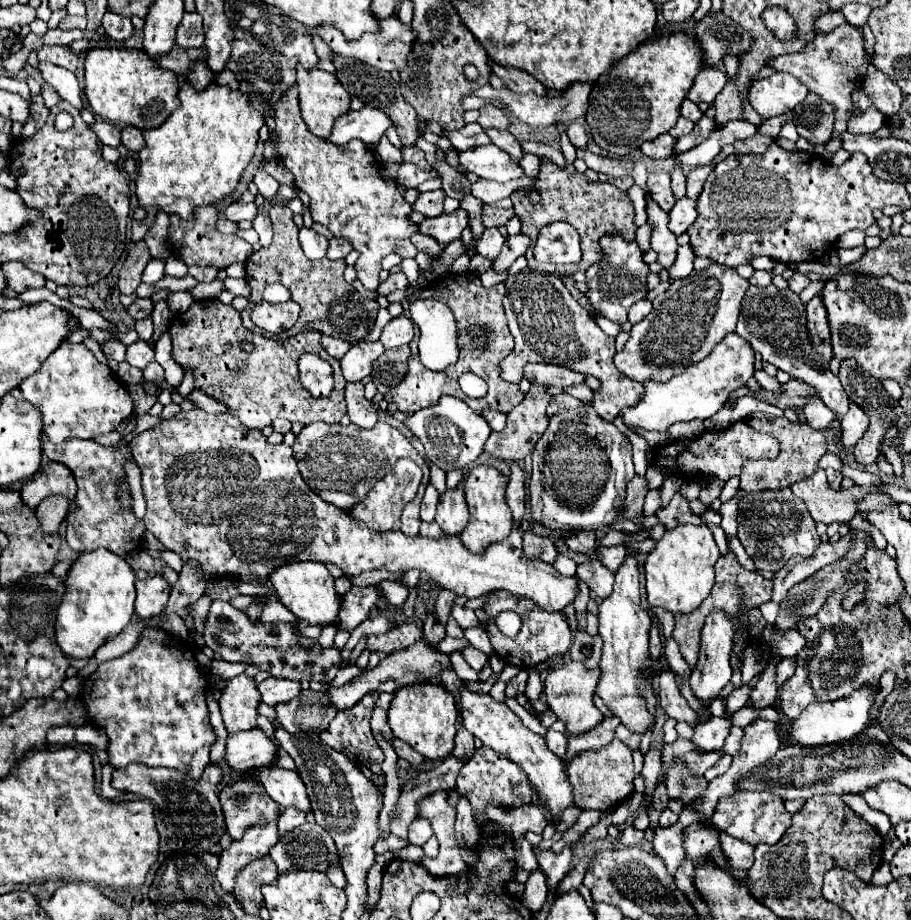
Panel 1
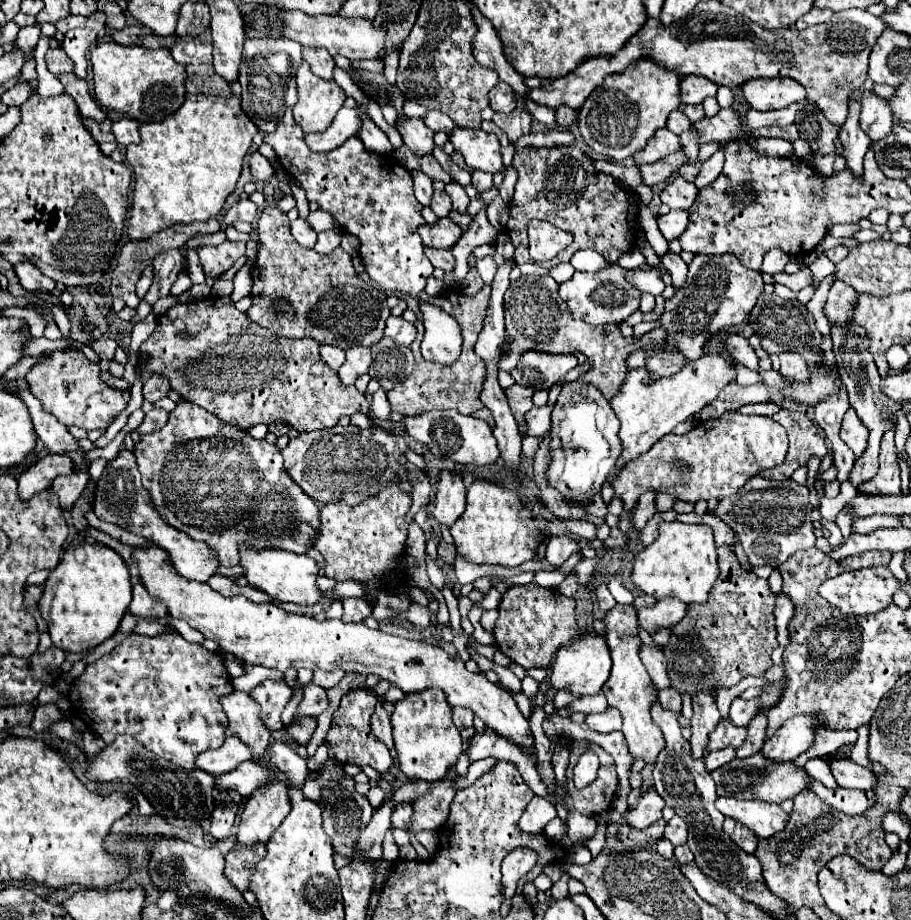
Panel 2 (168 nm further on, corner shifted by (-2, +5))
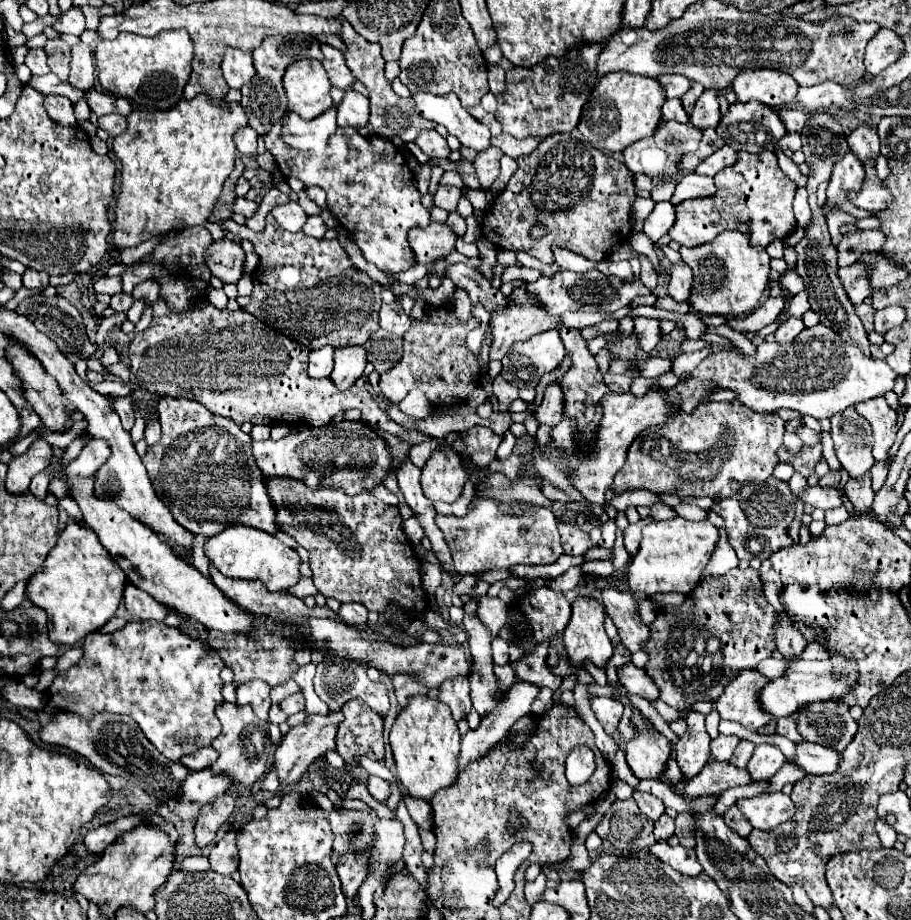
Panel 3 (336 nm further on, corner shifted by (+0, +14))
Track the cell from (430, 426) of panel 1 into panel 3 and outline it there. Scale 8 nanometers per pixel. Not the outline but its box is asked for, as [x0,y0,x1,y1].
[461,426,501,466]

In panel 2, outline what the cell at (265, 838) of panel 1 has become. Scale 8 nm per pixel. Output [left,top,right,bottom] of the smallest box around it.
[237,779,291,847]

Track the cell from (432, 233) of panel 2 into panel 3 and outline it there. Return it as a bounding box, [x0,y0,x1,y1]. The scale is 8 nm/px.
[407,222,457,266]

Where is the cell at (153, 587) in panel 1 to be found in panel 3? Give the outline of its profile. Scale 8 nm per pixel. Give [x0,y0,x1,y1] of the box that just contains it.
[123,584,169,620]

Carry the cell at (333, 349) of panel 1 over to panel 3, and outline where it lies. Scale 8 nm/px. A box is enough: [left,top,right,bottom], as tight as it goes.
[309,346,333,378]

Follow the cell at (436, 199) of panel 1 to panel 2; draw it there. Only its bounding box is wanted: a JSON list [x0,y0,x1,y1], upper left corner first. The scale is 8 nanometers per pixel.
[431,191,451,217]

